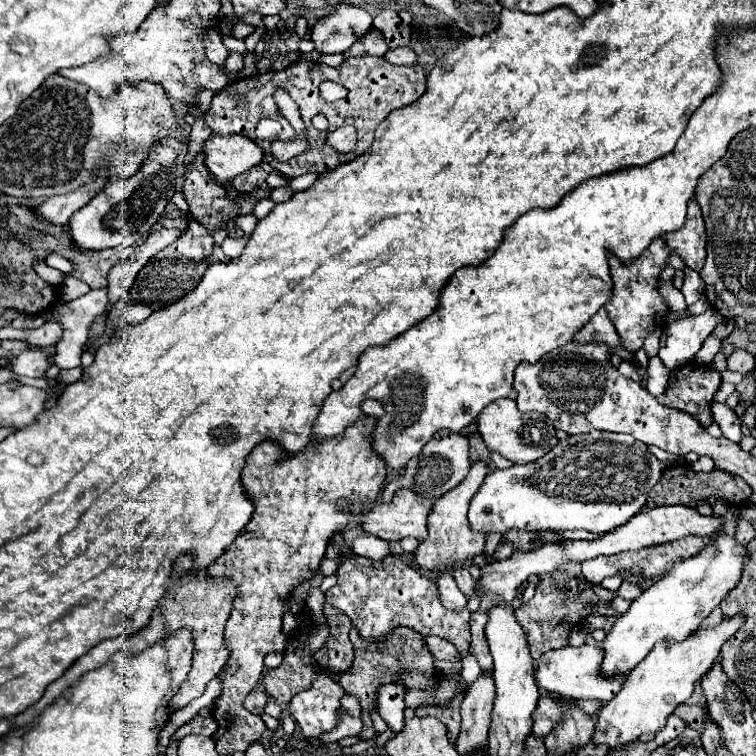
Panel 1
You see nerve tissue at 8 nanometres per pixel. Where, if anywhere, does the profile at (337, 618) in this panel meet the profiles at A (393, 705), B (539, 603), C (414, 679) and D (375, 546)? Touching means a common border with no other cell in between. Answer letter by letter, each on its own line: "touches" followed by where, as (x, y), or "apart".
A: apart
B: apart
C: touches (353, 651)
D: apart

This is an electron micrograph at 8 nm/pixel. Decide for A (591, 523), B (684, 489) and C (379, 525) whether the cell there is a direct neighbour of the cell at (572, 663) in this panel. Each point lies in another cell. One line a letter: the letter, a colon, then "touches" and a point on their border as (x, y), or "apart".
A: apart
B: apart
C: apart

